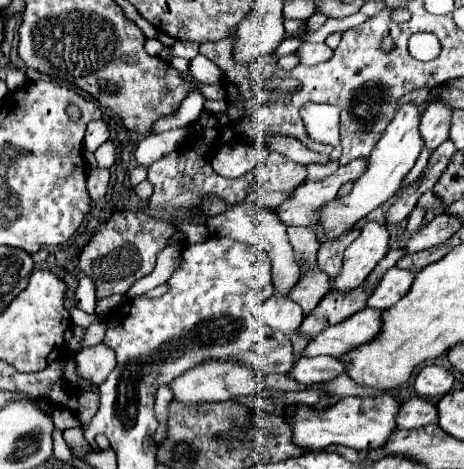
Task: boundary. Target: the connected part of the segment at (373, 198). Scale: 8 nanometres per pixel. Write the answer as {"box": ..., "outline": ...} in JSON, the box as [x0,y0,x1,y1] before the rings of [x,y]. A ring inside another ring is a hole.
{"box":[318,105,424,241],"outline":[[[404,105],[394,115],[388,129],[384,129],[384,137],[380,137],[380,141],[376,143],[376,149],[372,149],[372,153],[368,155],[366,169],[354,181],[352,191],[344,197],[336,197],[328,205],[324,205],[324,209],[320,209],[318,225],[322,225],[324,233],[326,233],[326,241],[332,241],[332,239],[340,237],[342,233],[350,231],[360,219],[368,217],[374,209],[378,209],[390,197],[396,195],[402,179],[410,173],[410,169],[414,167],[414,163],[424,147],[424,141],[418,133],[418,125],[420,125],[420,115],[418,115],[416,105]]]}

